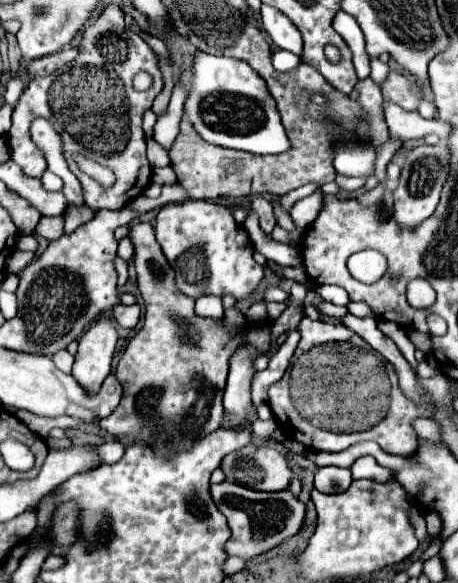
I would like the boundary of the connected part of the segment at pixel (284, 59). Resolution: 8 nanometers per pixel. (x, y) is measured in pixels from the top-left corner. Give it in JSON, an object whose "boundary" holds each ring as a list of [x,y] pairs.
{"boundary":[[[274,51],[272,53],[272,65],[276,71],[280,73],[290,73],[294,71],[298,65],[302,63],[302,59],[290,51]]]}

